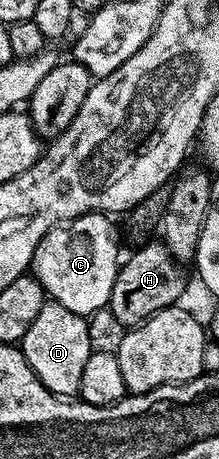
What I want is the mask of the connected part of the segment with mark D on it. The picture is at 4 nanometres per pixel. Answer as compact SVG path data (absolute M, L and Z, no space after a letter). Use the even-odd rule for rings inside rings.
M46 301L26 329L26 337L18 346L24 352L30 369L34 369L36 379L50 389L50 393L61 397L76 397L80 394L82 372L86 369L86 361L90 361L94 350L92 335L88 332L89 320L78 313L70 313L66 305L55 301Z

